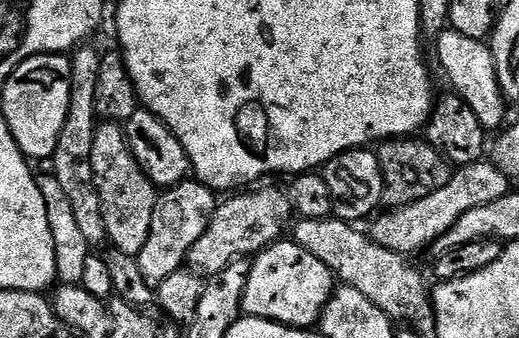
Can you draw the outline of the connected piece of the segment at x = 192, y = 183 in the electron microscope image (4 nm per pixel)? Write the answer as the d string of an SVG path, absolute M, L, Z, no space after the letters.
M148 112L132 114L124 122L123 129L131 156L135 158L142 172L153 181L153 185L158 188L175 186L158 197L155 212L152 213L151 232L148 233L147 243L143 244L143 248L135 256L143 280L155 290L167 276L184 267L190 248L203 236L209 218L216 210L217 196L208 186L194 179L181 182L191 174L189 157L183 144L179 144L175 132L171 132L171 128L167 128L167 124L159 120L159 116Z

